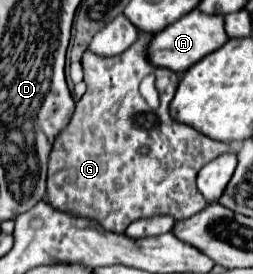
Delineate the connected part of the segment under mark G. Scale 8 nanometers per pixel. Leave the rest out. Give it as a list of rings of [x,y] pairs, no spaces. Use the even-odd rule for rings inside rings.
[[[140,35],[140,39],[124,53],[112,59],[96,59],[96,55],[84,55],[84,81],[88,85],[86,93],[76,103],[70,123],[54,139],[50,159],[48,159],[48,191],[46,203],[58,211],[68,211],[76,217],[86,217],[100,223],[106,231],[124,233],[128,223],[148,215],[172,215],[174,219],[188,219],[206,207],[204,195],[196,187],[198,171],[216,155],[230,151],[226,143],[212,141],[192,127],[176,123],[168,115],[168,103],[176,93],[180,77],[168,69],[154,69],[148,65],[146,47],[152,35]],[[154,73],[156,89],[160,93],[160,107],[150,109],[138,93],[140,81]]]

